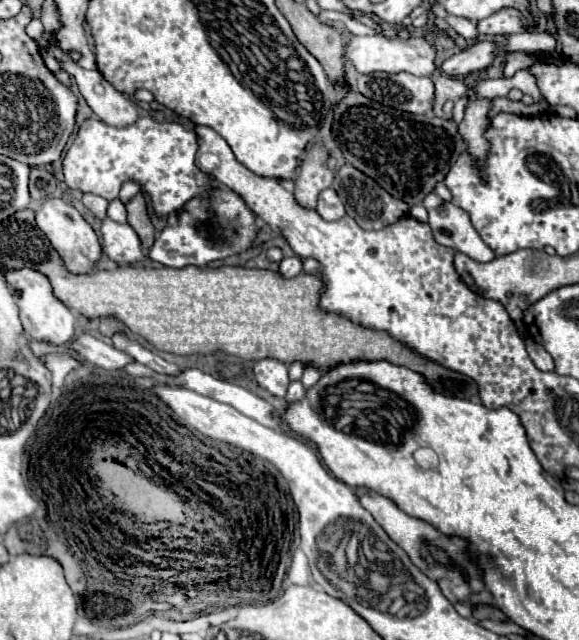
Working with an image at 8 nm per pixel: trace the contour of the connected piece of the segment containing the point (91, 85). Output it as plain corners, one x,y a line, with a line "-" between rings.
51,52
42,57
52,73
65,69
69,75
75,77
81,95
85,97
85,101
89,103
93,113
103,123
113,125
113,127
127,127
137,121
137,117
139,117
137,103
133,99
129,99
127,95
119,93
117,89
113,89
113,85
109,81
105,81
105,77
97,69
87,71
69,59
56,60

